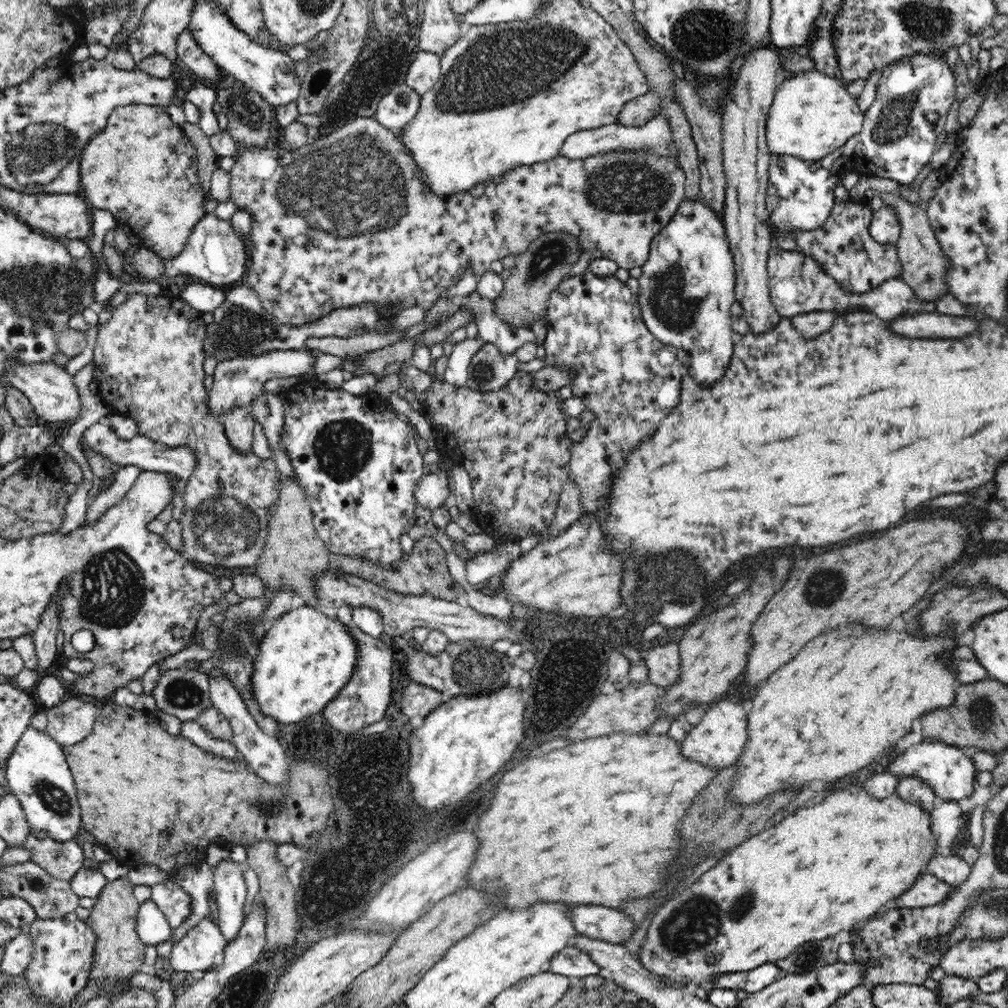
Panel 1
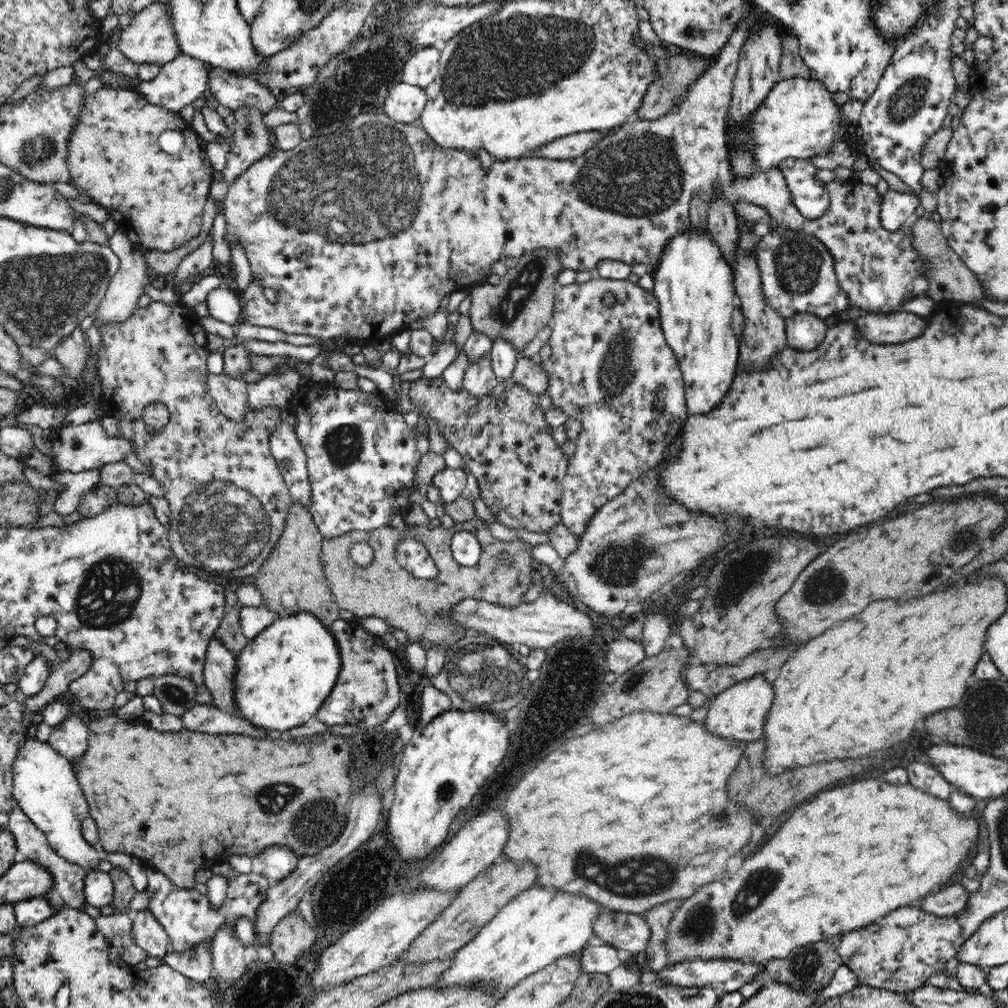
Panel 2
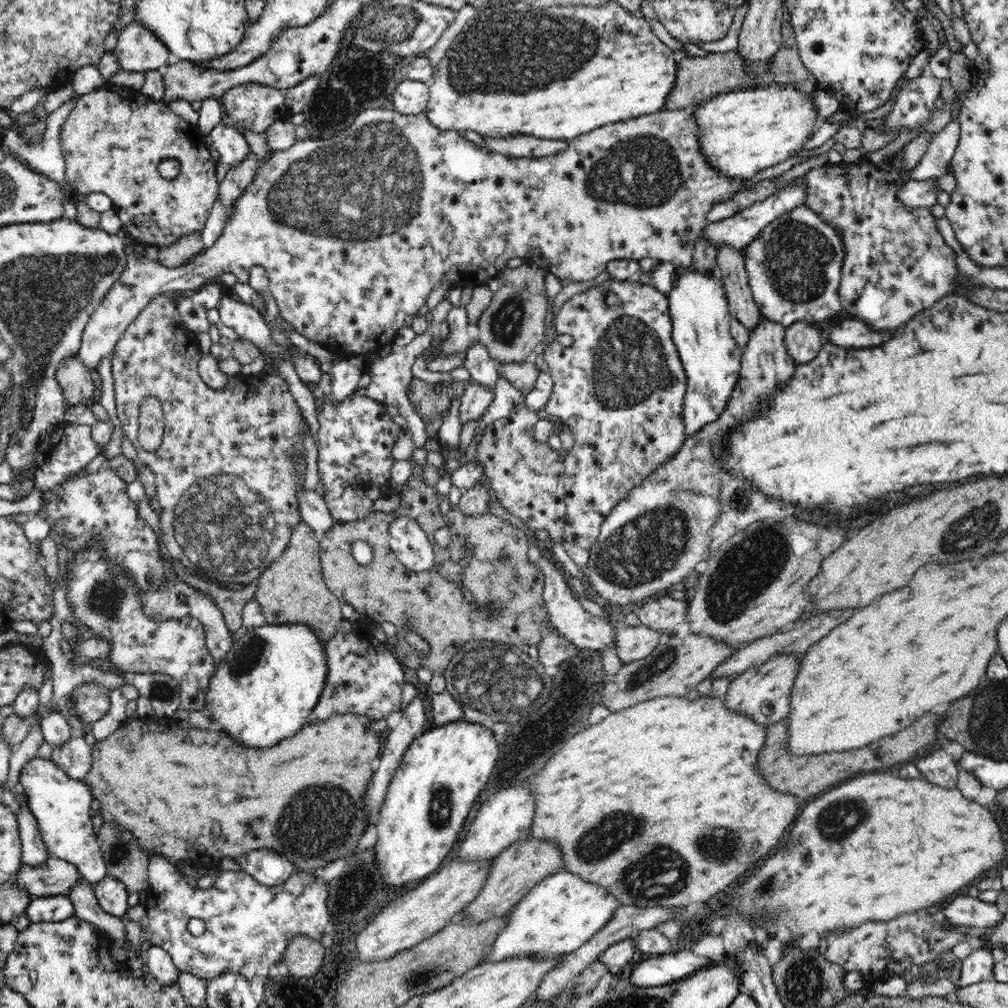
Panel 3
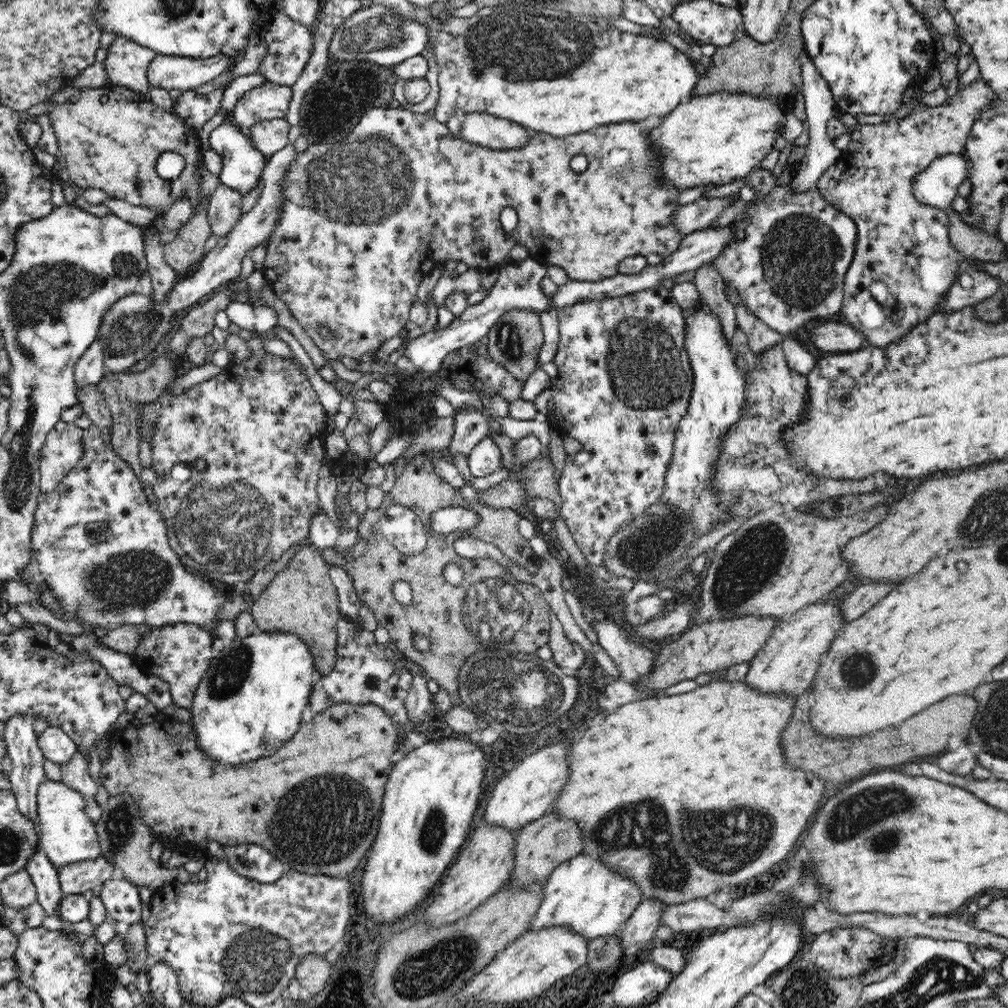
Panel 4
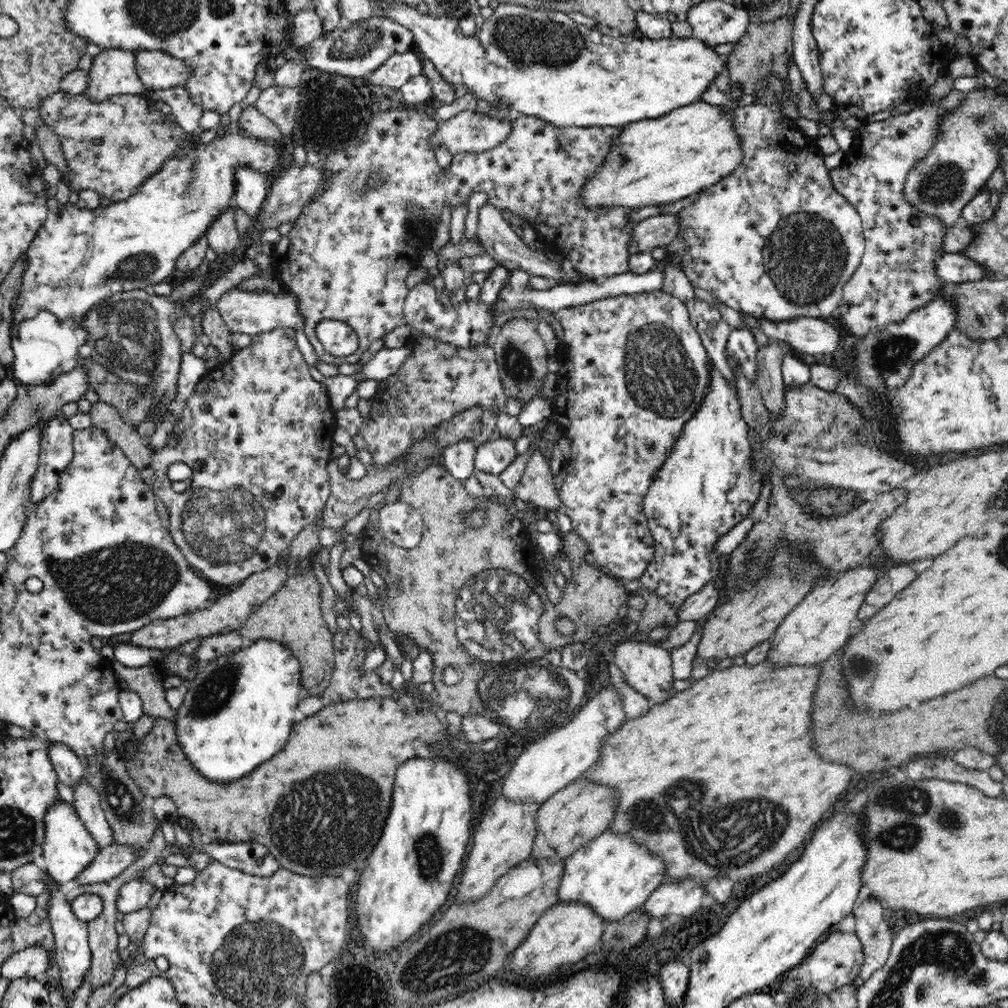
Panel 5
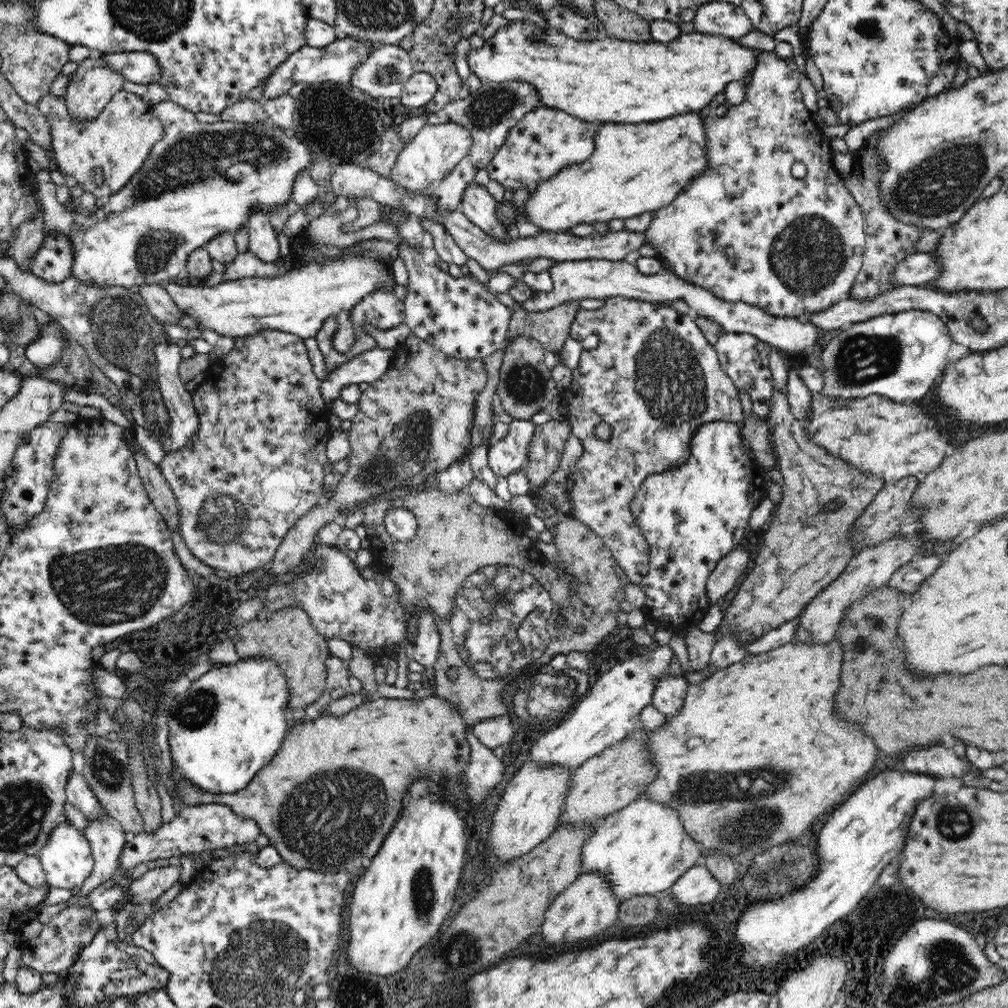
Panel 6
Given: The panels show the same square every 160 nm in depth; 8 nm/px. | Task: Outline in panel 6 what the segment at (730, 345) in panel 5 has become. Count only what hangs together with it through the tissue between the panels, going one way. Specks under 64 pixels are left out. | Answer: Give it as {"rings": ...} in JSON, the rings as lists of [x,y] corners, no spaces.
{"rings":[[[724,332],[715,344],[719,363],[732,379],[734,385],[742,392],[748,392],[753,404],[752,411],[758,416],[766,418],[770,410],[770,398],[772,398],[772,386],[775,384],[772,376],[772,367],[769,366],[768,356],[772,346],[762,342],[759,338],[746,333]]]}

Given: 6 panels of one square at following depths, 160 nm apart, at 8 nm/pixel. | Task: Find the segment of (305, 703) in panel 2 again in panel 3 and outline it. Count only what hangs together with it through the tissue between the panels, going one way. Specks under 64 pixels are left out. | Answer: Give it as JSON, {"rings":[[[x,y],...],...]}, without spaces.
{"rings":[[[294,622],[276,625],[262,625],[248,630],[243,638],[234,641],[234,646],[228,656],[217,666],[216,674],[214,674],[209,689],[207,690],[207,708],[206,713],[211,715],[218,723],[218,728],[228,733],[234,740],[241,742],[246,746],[256,746],[256,748],[268,748],[278,744],[282,739],[291,737],[296,734],[304,725],[308,724],[307,719],[314,707],[318,704],[320,695],[326,684],[328,674],[328,665],[326,660],[325,644],[322,643],[320,637],[315,633],[315,630],[304,622]]]}

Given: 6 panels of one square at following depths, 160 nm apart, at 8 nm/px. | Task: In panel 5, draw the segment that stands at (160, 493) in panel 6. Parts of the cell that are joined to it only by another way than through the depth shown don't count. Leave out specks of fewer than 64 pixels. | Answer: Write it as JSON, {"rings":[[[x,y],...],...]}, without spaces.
{"rings":[[[97,400],[92,404],[89,414],[94,426],[104,429],[106,436],[125,452],[139,471],[151,466],[151,449],[146,441],[138,435],[136,428],[122,420],[112,405]]]}

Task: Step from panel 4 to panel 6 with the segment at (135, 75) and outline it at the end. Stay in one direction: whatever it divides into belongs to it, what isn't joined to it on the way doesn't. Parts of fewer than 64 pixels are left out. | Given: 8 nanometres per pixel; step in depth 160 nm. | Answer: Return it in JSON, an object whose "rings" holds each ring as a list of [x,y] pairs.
{"rings":[[[93,53],[71,74],[65,95],[69,113],[80,122],[96,118],[124,84],[125,78],[106,63],[106,56]]]}

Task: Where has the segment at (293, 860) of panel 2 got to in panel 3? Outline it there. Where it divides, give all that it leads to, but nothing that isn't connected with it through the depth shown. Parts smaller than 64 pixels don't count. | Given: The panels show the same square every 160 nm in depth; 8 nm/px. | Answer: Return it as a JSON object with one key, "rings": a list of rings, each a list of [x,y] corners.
{"rings":[[[274,849],[251,850],[236,858],[241,870],[251,874],[260,884],[278,886],[296,870],[295,864]]]}

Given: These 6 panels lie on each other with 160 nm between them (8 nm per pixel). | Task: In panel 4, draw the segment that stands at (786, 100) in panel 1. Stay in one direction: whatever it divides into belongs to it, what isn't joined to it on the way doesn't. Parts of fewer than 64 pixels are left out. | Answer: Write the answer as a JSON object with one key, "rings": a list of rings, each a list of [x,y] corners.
{"rings":[[[715,93],[692,97],[686,104],[680,104],[674,111],[669,112],[658,127],[649,130],[649,140],[664,154],[662,177],[683,191],[692,186],[706,184],[722,186],[748,176],[767,158],[774,149],[776,138],[782,135],[788,112],[786,109],[780,107],[778,101],[764,95]]]}

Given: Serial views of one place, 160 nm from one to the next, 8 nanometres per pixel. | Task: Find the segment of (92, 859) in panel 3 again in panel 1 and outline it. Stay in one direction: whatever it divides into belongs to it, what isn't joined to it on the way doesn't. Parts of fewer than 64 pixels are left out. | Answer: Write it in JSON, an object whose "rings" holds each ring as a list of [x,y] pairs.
{"rings":[[[28,726],[10,750],[4,771],[10,790],[20,801],[32,830],[46,830],[47,836],[60,842],[72,841],[80,828],[78,793],[63,746],[45,731]]]}

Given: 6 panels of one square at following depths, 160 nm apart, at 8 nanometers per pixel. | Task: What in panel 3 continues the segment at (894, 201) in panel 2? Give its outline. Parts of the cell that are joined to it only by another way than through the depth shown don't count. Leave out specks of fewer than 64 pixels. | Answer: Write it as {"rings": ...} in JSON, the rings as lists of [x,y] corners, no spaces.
{"rings":[[[935,179],[928,181],[907,180],[896,192],[896,199],[906,209],[929,208],[936,203],[936,192],[939,190]]]}

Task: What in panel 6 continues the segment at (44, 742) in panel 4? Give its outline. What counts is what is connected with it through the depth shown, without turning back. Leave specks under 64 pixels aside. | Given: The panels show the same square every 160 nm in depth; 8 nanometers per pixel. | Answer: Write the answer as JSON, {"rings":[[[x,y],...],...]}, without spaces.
{"rings":[[[72,770],[72,774],[68,776],[65,793],[67,801],[76,806],[78,810],[81,810],[86,819],[105,814],[105,811],[100,806],[100,801],[86,783],[83,773]]]}

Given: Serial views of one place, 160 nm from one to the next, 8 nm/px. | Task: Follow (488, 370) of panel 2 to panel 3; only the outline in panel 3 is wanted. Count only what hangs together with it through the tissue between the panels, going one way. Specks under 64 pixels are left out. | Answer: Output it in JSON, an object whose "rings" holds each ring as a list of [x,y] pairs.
{"rings":[[[475,380],[462,381],[463,394],[460,397],[461,405],[459,417],[461,422],[478,420],[487,412],[490,403],[493,401],[494,393],[489,388],[482,386]]]}

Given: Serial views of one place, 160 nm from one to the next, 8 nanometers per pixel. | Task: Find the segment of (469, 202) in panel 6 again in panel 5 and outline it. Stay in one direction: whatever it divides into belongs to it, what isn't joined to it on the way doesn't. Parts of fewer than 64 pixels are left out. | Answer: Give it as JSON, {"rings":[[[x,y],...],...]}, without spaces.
{"rings":[[[486,203],[480,208],[476,234],[476,239],[482,244],[485,252],[488,252],[494,258],[498,266],[504,266],[508,271],[520,269],[524,270],[524,272],[529,272],[531,276],[546,276],[546,278],[556,280],[558,283],[583,281],[582,277],[578,277],[578,273],[574,269],[566,272],[558,262],[546,259],[543,251],[529,247],[514,233],[514,226],[510,226],[502,216],[502,213],[490,203]]]}

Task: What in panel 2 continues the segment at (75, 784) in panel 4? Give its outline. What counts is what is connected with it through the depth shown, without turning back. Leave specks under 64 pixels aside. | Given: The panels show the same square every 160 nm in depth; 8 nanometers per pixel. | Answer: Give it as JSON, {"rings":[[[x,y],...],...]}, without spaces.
{"rings":[[[75,708],[58,726],[52,727],[47,742],[69,761],[75,761],[86,752],[89,727],[85,721],[89,715],[84,710]]]}

